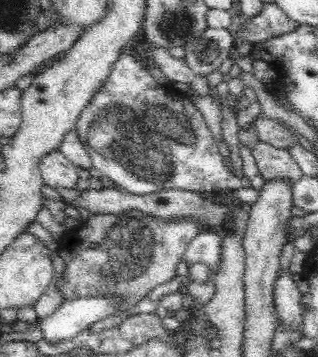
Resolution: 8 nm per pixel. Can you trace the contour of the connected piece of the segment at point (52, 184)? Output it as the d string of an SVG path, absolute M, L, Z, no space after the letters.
M59 151L43 155L39 169L44 185L51 189L75 189L79 181L78 167Z

